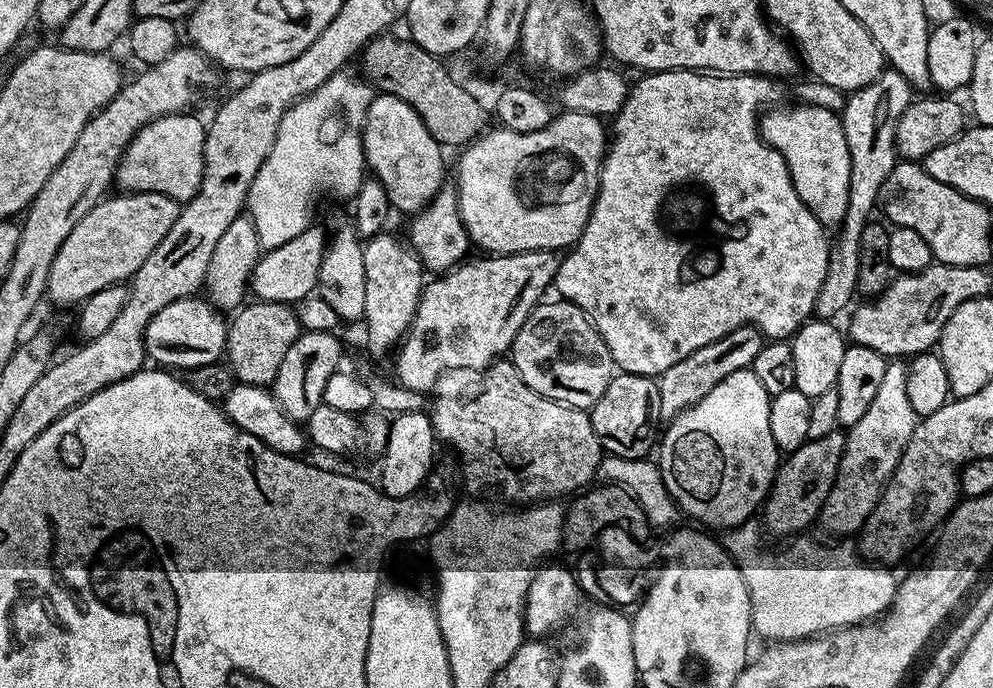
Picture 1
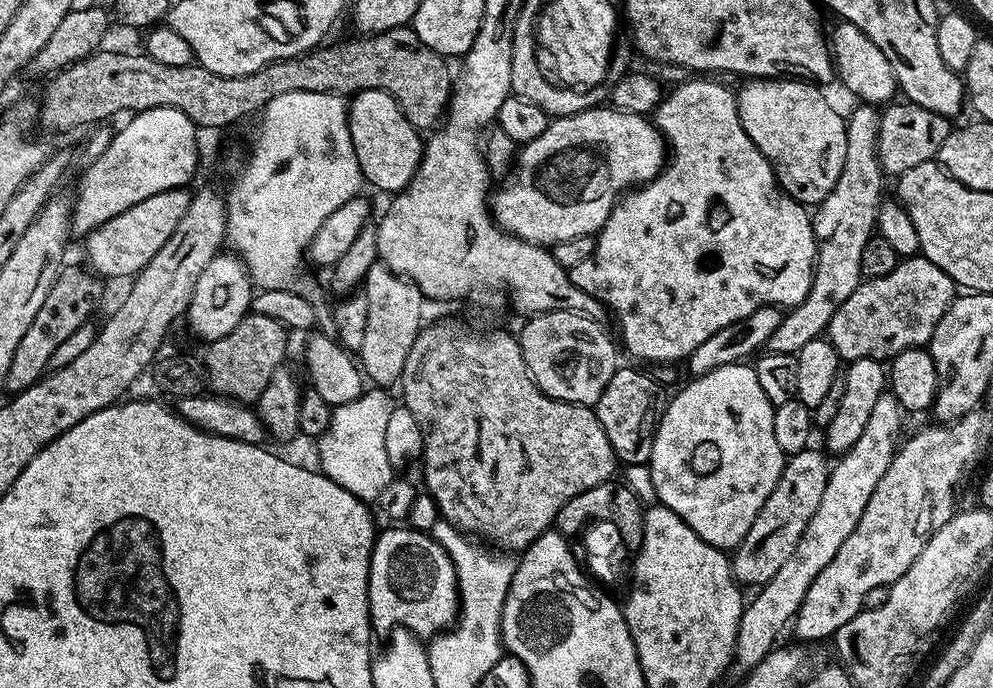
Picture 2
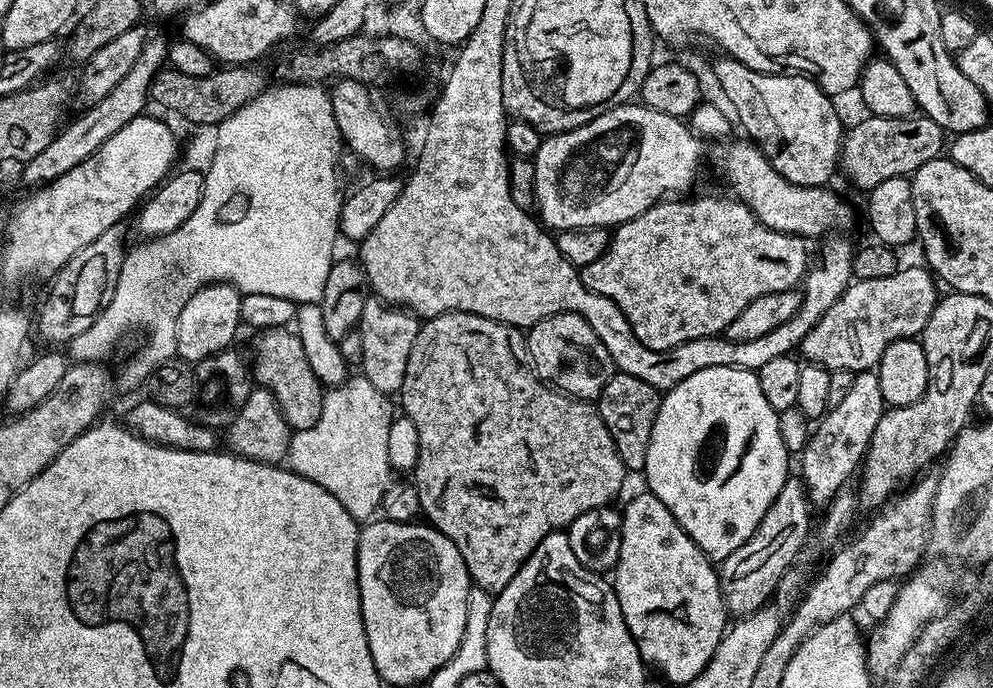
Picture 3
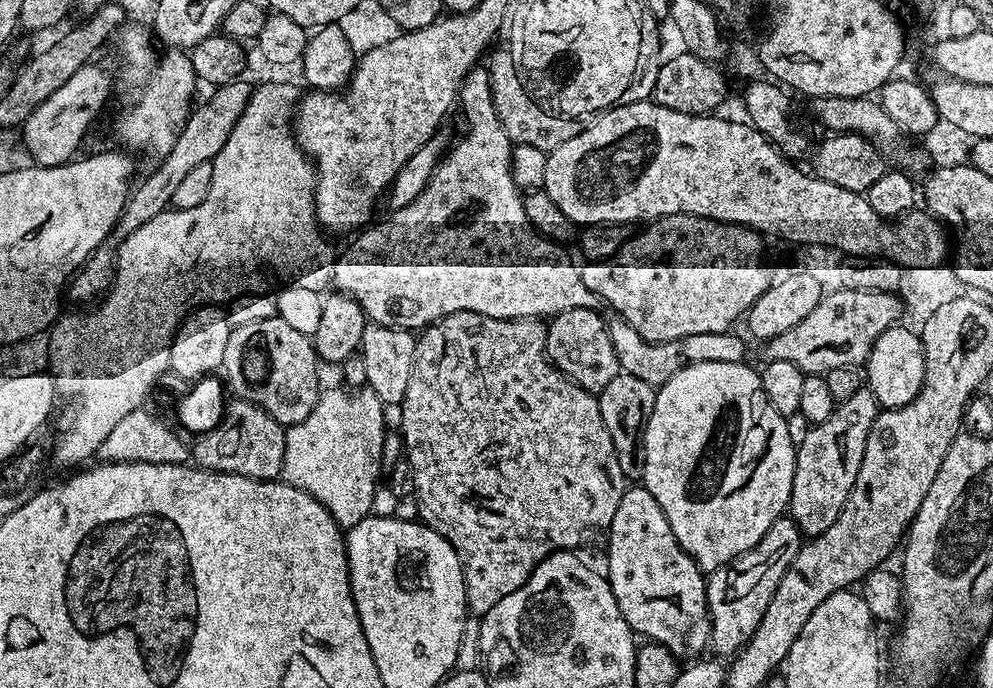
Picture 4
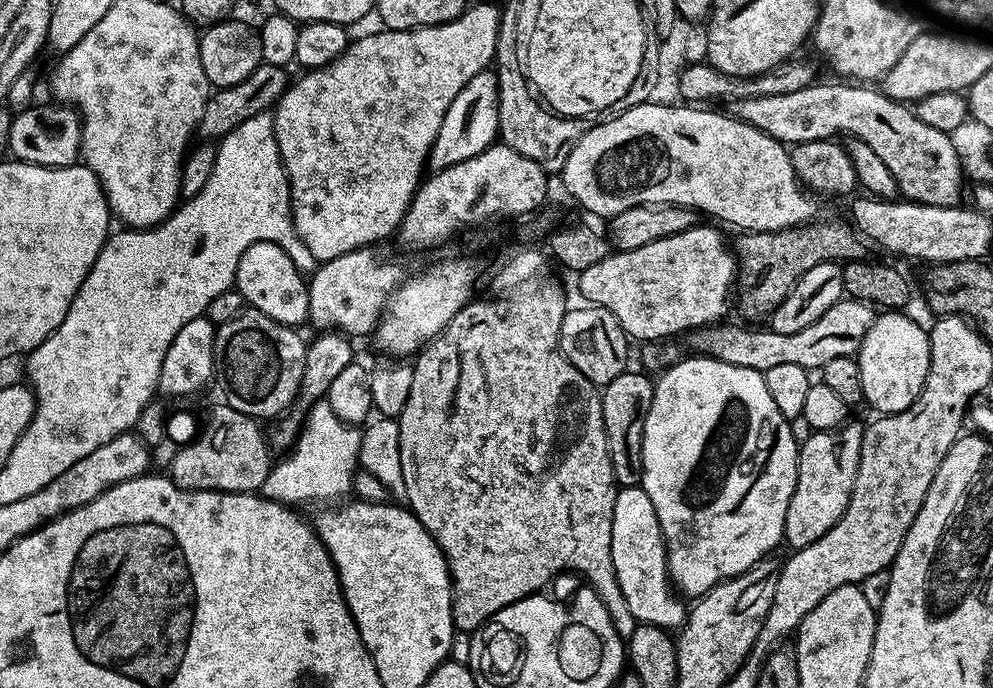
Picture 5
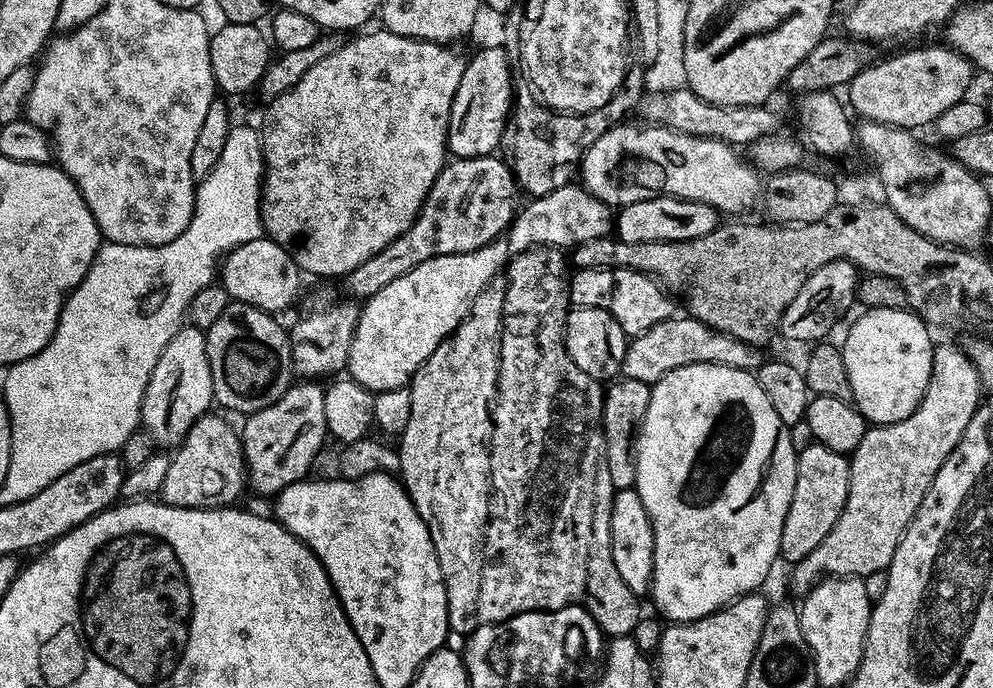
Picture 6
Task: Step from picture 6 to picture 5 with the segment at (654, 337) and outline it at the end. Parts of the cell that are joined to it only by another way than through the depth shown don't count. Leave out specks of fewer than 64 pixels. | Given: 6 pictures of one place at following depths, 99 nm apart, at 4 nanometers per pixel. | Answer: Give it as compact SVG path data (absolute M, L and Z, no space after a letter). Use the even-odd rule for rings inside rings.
M841 298L834 306L830 306L830 310L826 310L826 314L822 314L822 318L818 318L818 322L810 322L810 326L806 326L806 330L798 330L798 334L778 334L768 326L739 328L736 324L728 324L729 322L717 322L691 333L691 351L721 360L730 366L742 366L746 370L758 370L763 373L779 365L822 370L826 362L832 361L833 358L856 356L877 315L877 309L870 304L863 304L861 300Z

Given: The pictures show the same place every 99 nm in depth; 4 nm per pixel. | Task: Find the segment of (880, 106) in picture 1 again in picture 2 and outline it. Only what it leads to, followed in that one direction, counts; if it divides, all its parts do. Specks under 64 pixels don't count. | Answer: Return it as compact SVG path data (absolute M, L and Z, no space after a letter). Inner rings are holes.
M861 103L847 117L846 162L842 162L842 174L834 190L815 209L812 216L812 229L818 241L816 269L806 298L795 308L783 313L778 330L770 334L766 348L773 357L778 354L795 356L806 346L806 342L821 339L829 331L832 320L840 308L851 301L854 290L862 283L862 249L874 235L876 216L884 192L886 173L880 164L878 154L878 130L880 129L879 107Z

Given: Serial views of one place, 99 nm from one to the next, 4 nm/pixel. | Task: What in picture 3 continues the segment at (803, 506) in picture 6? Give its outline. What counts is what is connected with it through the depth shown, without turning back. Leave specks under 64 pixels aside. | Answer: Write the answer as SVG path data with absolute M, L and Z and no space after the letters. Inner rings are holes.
M875 371L857 372L854 375L854 386L850 386L850 394L846 394L846 402L842 406L844 416L840 414L828 414L823 417L822 424L828 428L820 428L811 433L808 445L804 447L802 459L804 459L804 473L802 479L805 488L808 489L808 499L813 505L827 506L836 495L845 487L848 479L853 479L854 473L861 467L864 454L870 438L874 434L874 426L884 417L886 405L880 389L880 378Z

